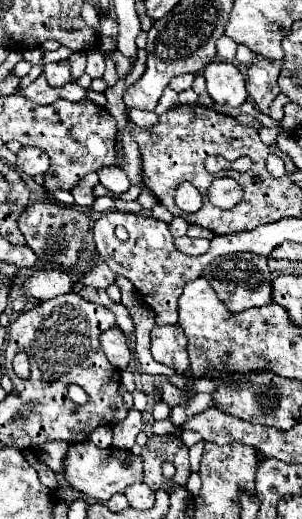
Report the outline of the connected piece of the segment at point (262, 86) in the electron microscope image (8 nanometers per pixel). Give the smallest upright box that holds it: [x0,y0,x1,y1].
[247,59,285,115]

